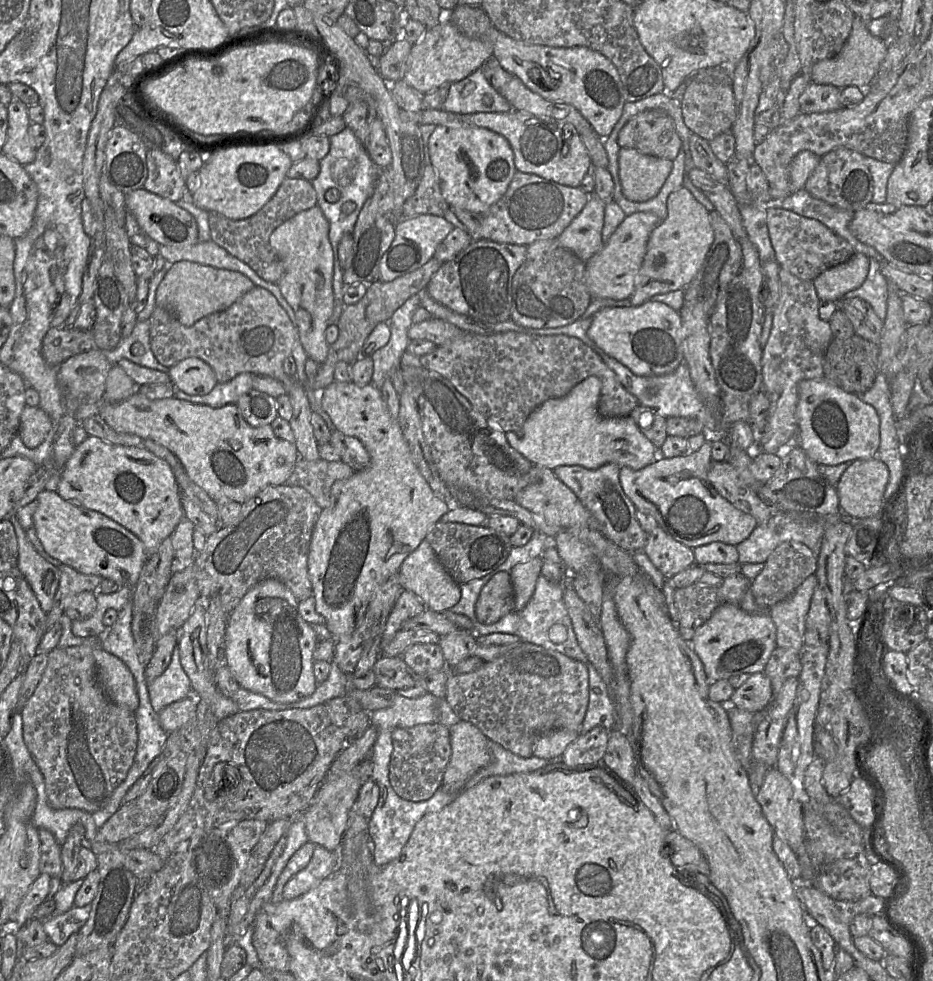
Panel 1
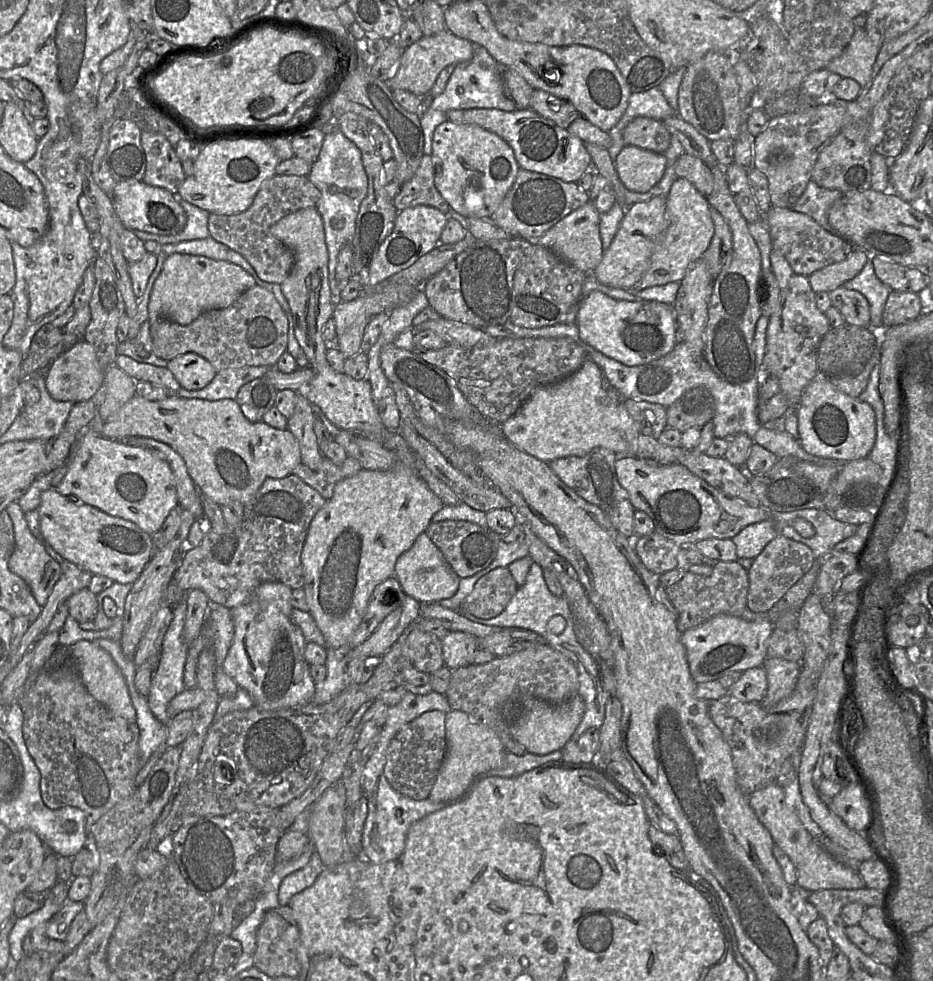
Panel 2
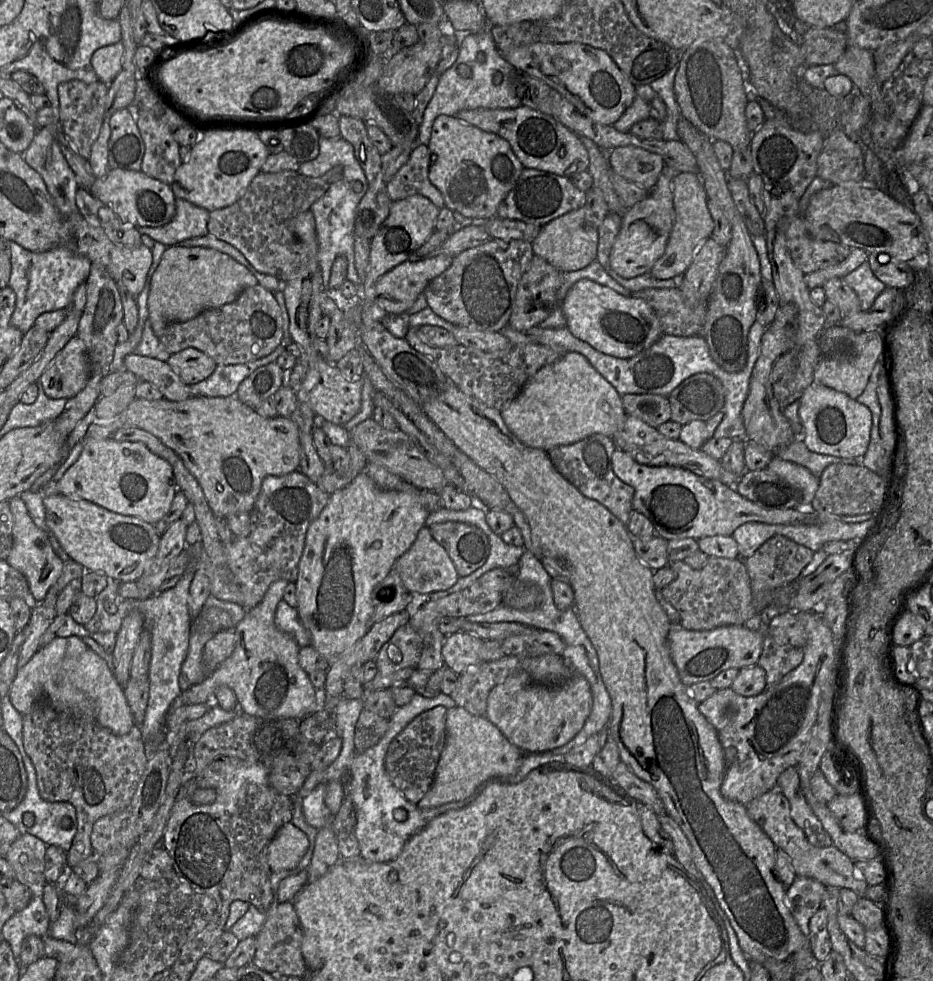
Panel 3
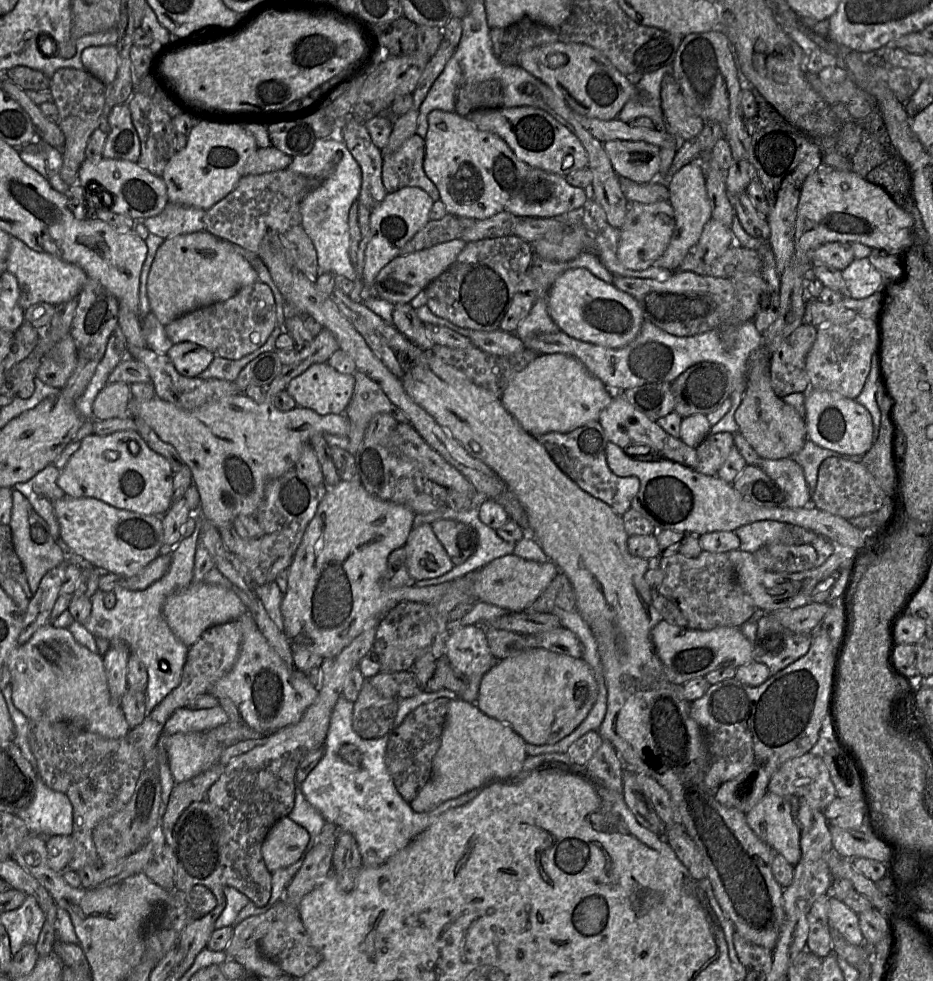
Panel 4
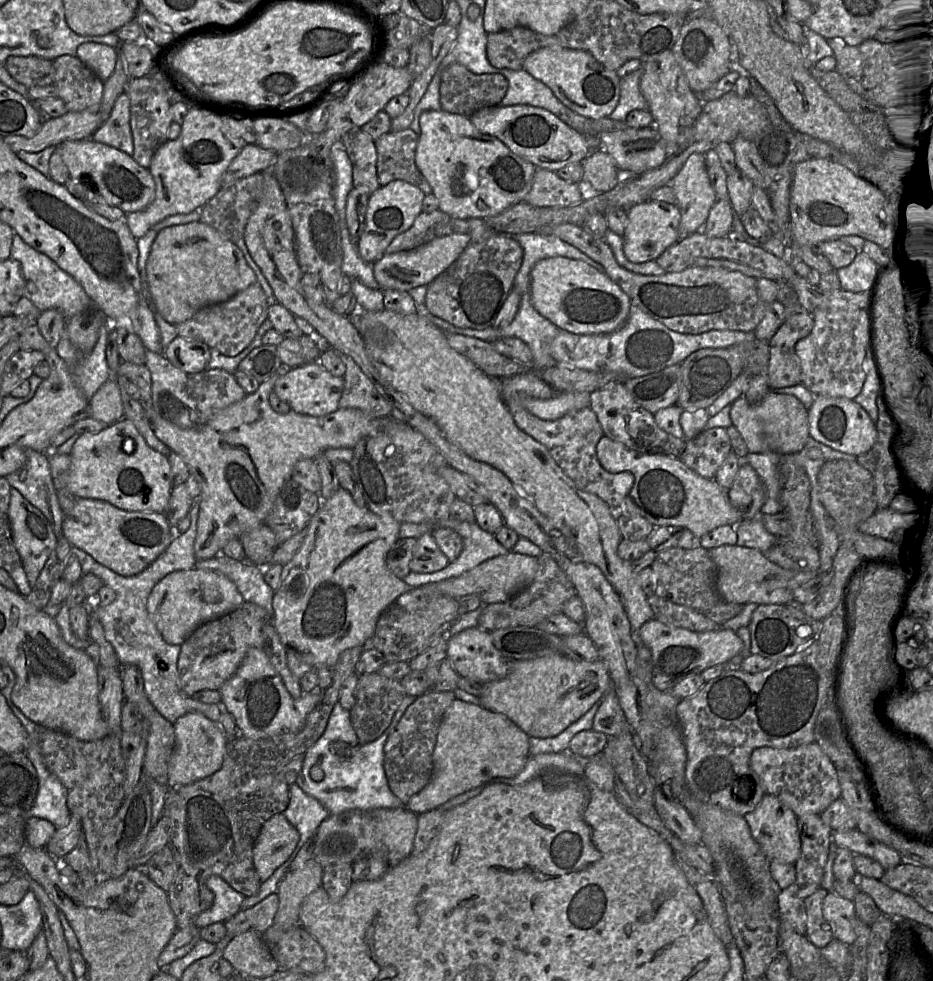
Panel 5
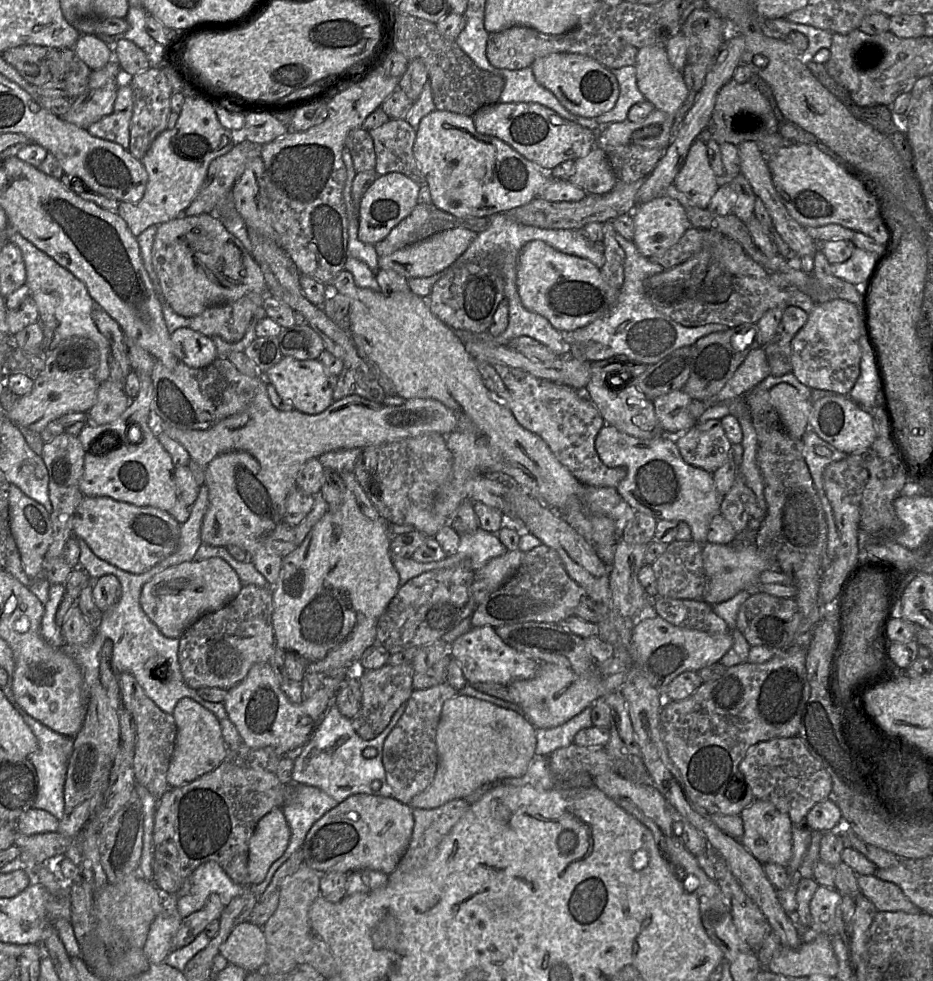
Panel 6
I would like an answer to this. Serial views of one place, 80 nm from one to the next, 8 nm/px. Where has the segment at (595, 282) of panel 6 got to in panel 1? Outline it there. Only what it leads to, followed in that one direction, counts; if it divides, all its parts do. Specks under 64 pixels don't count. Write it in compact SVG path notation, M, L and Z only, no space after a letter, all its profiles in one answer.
M649 300L638 306L605 307L593 315L587 335L607 355L638 376L666 375L684 361L681 317L659 301Z

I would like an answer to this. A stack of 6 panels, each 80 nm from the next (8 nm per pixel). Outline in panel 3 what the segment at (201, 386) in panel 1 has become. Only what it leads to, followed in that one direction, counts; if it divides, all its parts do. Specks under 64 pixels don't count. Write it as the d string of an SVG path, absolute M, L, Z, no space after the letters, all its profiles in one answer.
M193 347L171 354L166 362L173 372L188 385L203 381L213 373L217 366L210 356Z

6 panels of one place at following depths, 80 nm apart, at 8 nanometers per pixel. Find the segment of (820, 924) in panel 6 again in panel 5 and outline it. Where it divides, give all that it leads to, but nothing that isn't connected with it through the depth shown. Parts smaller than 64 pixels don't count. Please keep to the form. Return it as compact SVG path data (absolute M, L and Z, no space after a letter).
M828 891L823 899L822 912L831 928L833 939L850 946L856 940L854 902Z

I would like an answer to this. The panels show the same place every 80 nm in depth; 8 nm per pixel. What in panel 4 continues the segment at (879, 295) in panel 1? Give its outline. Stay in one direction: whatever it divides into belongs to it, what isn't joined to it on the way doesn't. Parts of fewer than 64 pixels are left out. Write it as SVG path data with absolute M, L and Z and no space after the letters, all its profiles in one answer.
M869 258L854 259L842 270L848 293L854 299L867 298L888 285Z

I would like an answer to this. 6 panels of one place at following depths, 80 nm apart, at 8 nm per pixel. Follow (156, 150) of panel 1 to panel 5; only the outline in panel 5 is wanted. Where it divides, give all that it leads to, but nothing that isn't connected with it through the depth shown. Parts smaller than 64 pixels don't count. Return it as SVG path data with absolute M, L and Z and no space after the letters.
M148 76L130 78L125 91L130 100L130 127L133 137L132 158L142 167L149 168L156 150L167 139L172 122L171 104L161 84Z

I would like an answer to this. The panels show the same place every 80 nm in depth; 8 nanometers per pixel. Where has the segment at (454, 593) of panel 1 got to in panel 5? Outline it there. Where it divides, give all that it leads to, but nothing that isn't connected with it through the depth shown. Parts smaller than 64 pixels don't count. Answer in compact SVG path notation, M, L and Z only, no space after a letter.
M426 532L417 539L409 567L413 572L433 573L444 569L449 563L432 532Z

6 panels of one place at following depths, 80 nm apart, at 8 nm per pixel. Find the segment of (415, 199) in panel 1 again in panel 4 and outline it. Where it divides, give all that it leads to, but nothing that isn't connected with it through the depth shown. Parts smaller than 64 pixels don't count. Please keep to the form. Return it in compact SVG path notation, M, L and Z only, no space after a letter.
M414 134L395 152L383 156L382 181L387 193L393 193L404 187L419 187L433 201L441 200L435 184L426 176L423 161L425 141Z

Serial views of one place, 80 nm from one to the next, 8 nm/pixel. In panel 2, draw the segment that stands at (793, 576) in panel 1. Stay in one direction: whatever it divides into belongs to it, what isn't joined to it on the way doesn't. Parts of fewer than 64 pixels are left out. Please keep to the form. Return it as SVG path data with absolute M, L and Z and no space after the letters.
M782 535L774 538L753 559L753 564L748 571L747 607L753 612L768 612L811 569L815 559L807 545Z

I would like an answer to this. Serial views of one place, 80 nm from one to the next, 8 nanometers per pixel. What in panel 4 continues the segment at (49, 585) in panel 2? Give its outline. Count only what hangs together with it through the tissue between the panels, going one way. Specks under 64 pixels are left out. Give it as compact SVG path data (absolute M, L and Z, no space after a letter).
M12 490L11 533L14 550L25 570L33 594L37 591L43 576L52 568L65 562L59 545L52 537L46 521L34 510L29 500L18 490Z

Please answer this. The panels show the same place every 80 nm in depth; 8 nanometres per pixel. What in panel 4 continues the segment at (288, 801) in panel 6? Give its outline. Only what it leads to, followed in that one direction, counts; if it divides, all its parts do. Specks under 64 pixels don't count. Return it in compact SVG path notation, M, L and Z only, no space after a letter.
M300 787L295 791L294 807L287 817L307 830L310 840L306 852L310 851L311 845L315 844L326 821L321 813L306 800Z

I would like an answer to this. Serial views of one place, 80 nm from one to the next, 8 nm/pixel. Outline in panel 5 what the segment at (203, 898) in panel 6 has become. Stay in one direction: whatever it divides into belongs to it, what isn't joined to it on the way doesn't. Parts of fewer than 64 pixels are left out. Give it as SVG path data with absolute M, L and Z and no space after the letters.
M212 875L204 885L214 894L214 900L208 909L198 915L197 922L200 928L218 922L224 923L239 912L246 897L225 880Z

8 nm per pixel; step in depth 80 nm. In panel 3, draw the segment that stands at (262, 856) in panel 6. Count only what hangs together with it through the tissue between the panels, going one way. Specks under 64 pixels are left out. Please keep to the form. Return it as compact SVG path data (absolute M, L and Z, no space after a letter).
M292 822L284 824L269 844L267 861L272 872L296 868L309 848L309 838Z

